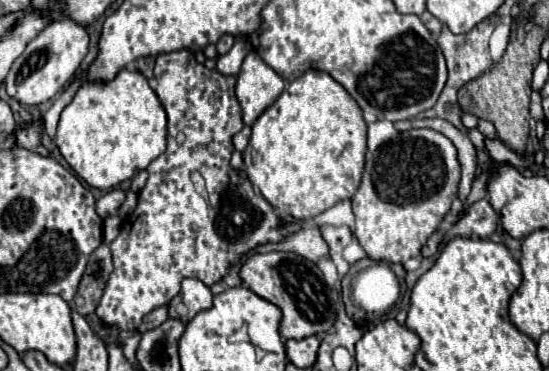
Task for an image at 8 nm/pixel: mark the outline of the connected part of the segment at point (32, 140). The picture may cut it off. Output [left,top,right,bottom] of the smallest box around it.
[17,121,50,156]

